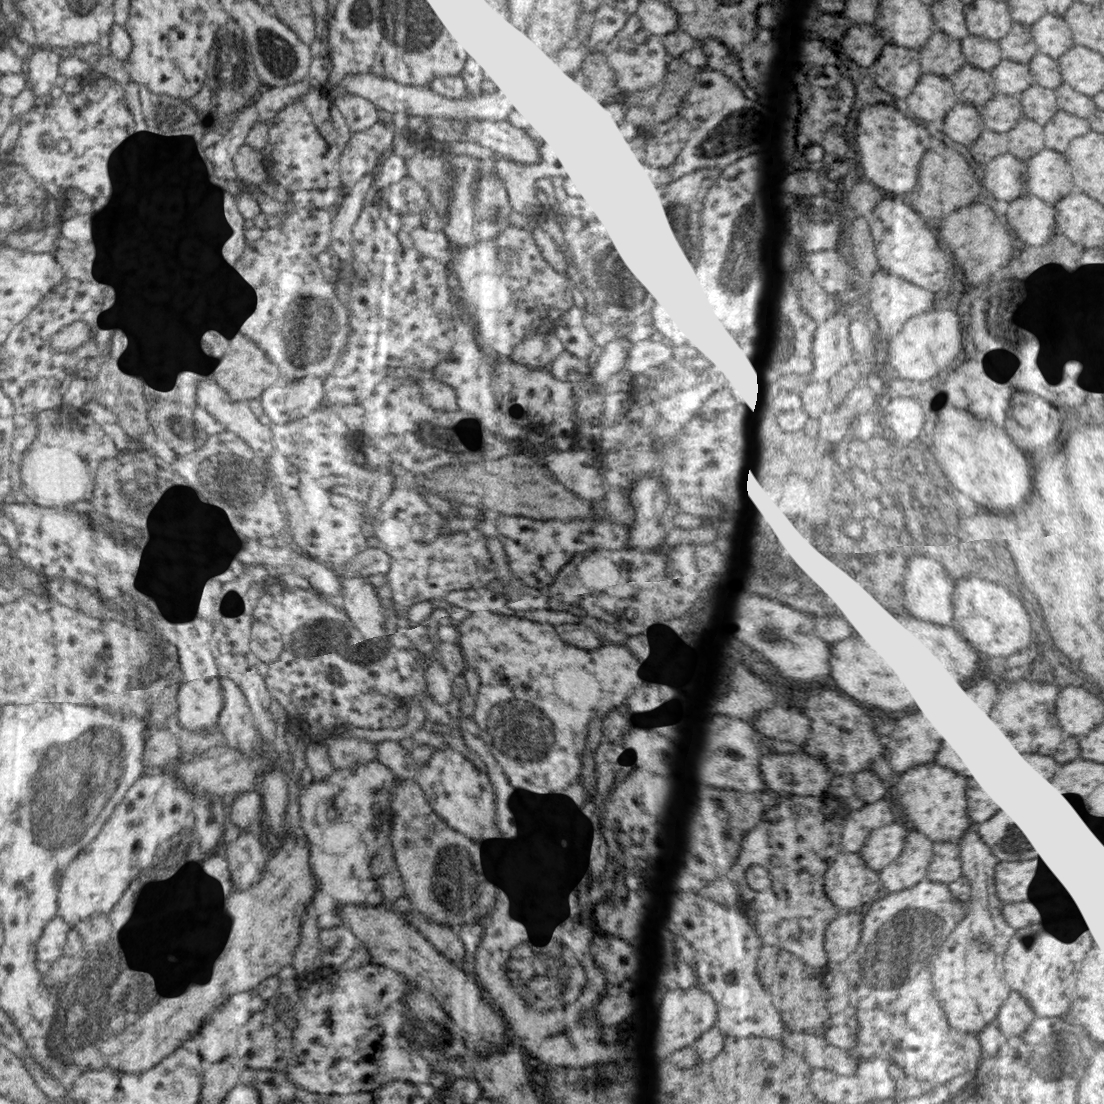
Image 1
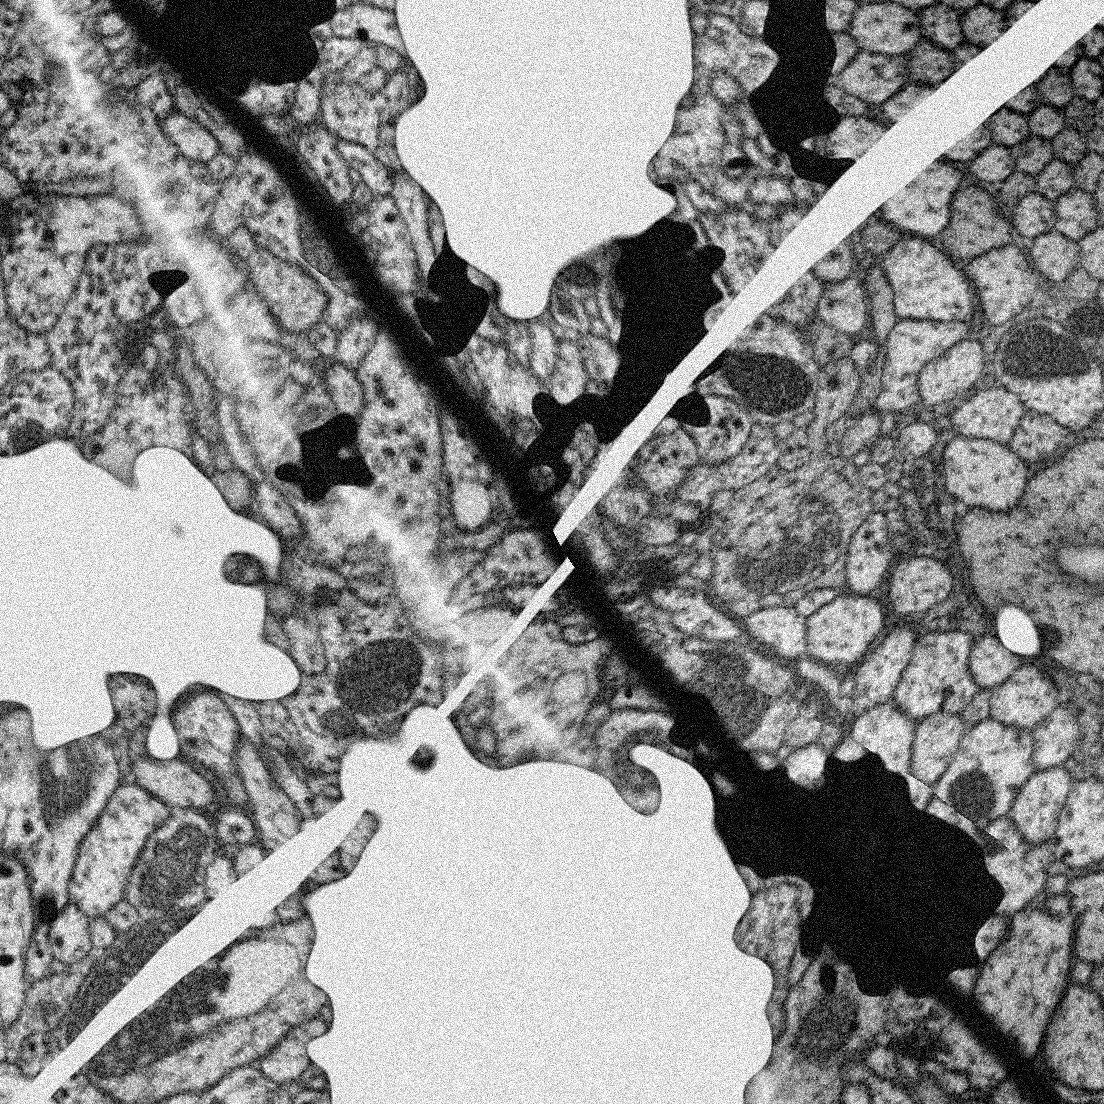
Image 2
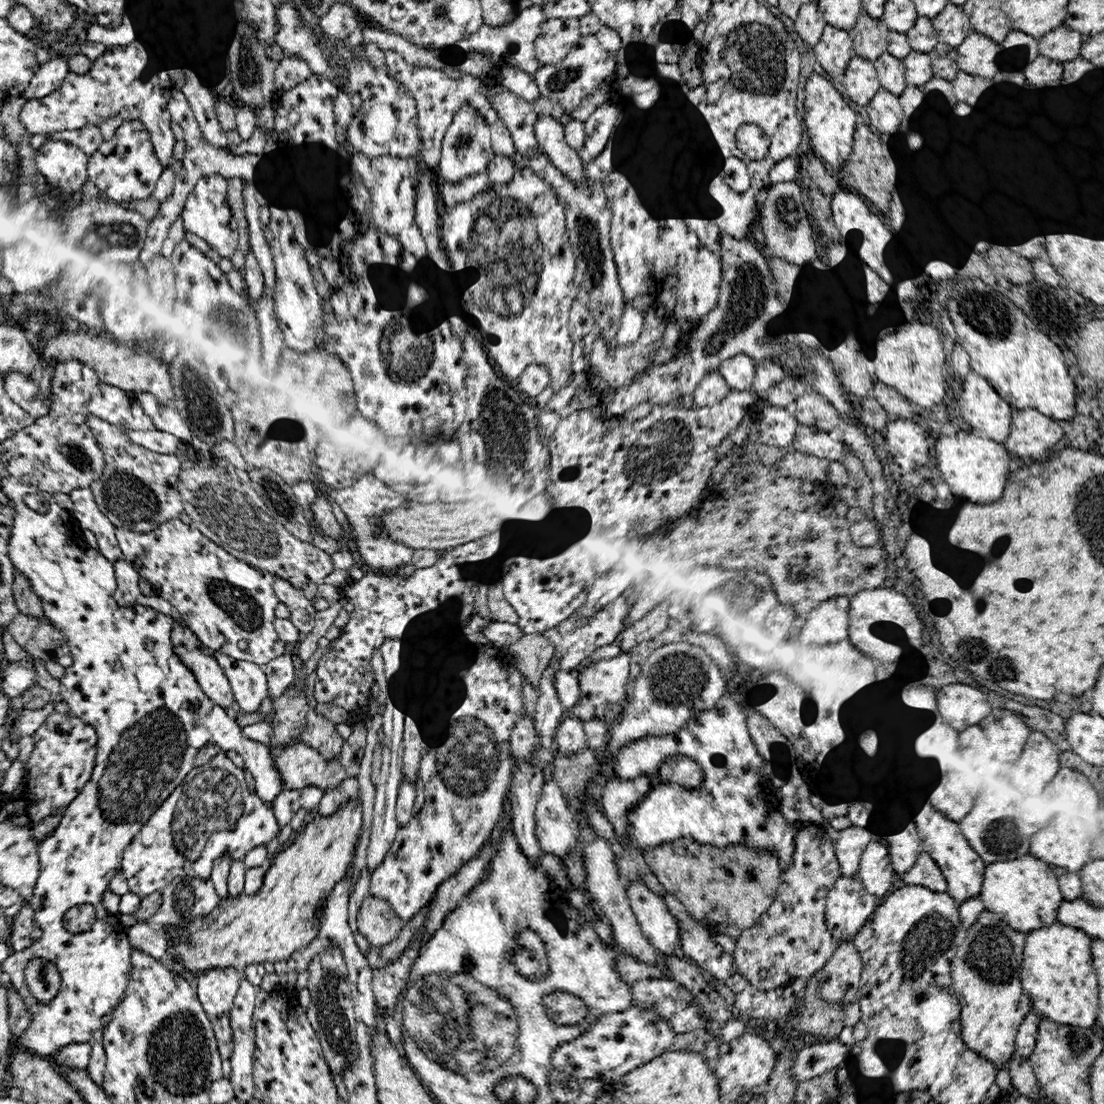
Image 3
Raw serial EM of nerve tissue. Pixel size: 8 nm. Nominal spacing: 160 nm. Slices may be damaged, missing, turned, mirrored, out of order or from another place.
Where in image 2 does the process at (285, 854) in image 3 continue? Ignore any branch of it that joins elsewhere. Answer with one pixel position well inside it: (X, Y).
(205, 1006)

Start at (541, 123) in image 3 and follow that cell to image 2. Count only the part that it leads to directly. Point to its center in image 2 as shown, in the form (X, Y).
(364, 21)

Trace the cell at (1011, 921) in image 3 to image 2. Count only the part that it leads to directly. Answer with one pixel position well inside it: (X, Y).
(1009, 878)

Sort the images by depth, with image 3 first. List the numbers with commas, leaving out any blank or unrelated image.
3, 1, 2

